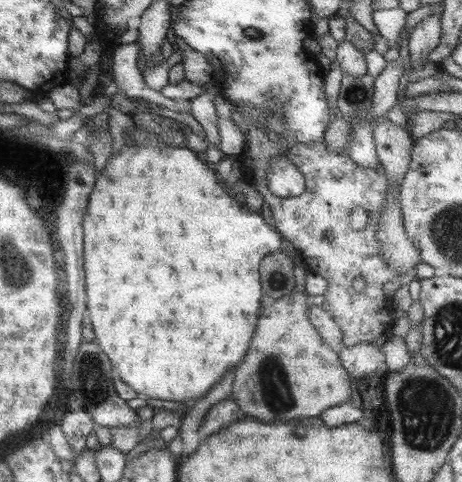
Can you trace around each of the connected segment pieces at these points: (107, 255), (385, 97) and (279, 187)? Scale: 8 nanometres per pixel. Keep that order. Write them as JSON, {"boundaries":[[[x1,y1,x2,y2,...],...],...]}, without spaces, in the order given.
{"boundaries":[[[131,126,125,133,127,143,107,160,101,173,98,173,92,194,88,196,84,224,84,270,86,270,86,308,92,314,92,328,96,332,96,342,106,352,115,374,140,397,156,398,166,401,188,403,204,397,218,383,222,375,243,359,254,334,258,320,263,288,259,273,262,258,282,250,285,239,272,225,266,208,260,212,250,211,232,199,218,183,216,173,206,165,202,155,188,148,174,148,160,142,160,136,154,136,146,130]],[[388,61,386,68,375,78,375,93,368,111,368,119,374,120,386,116,398,102,398,85,402,76,403,66,400,61]],[[287,152,270,158,264,176,270,192,282,198,297,197,306,192,306,178,289,160]]]}

